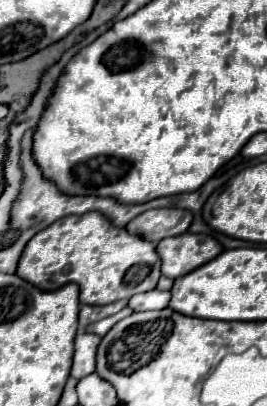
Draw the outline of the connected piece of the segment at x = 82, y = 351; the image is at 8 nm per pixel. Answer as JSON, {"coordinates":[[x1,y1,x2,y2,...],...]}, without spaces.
{"coordinates":[[83,333,83,335,75,337,75,355,73,355,71,377,81,379,95,371,95,355,97,355,99,343,101,343,101,337,93,335,93,333]]}

